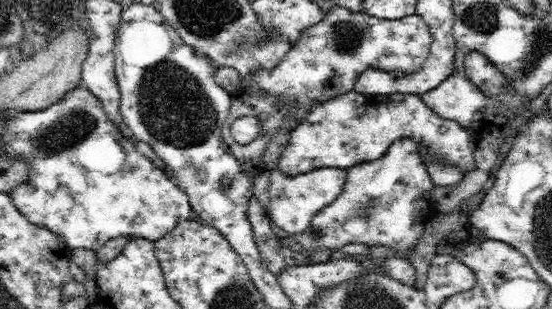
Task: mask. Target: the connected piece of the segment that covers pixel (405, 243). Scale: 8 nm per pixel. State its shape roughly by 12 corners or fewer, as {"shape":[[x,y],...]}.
{"shape":[[420,144],[346,169],[342,192],[285,242],[408,258],[439,214]]}

